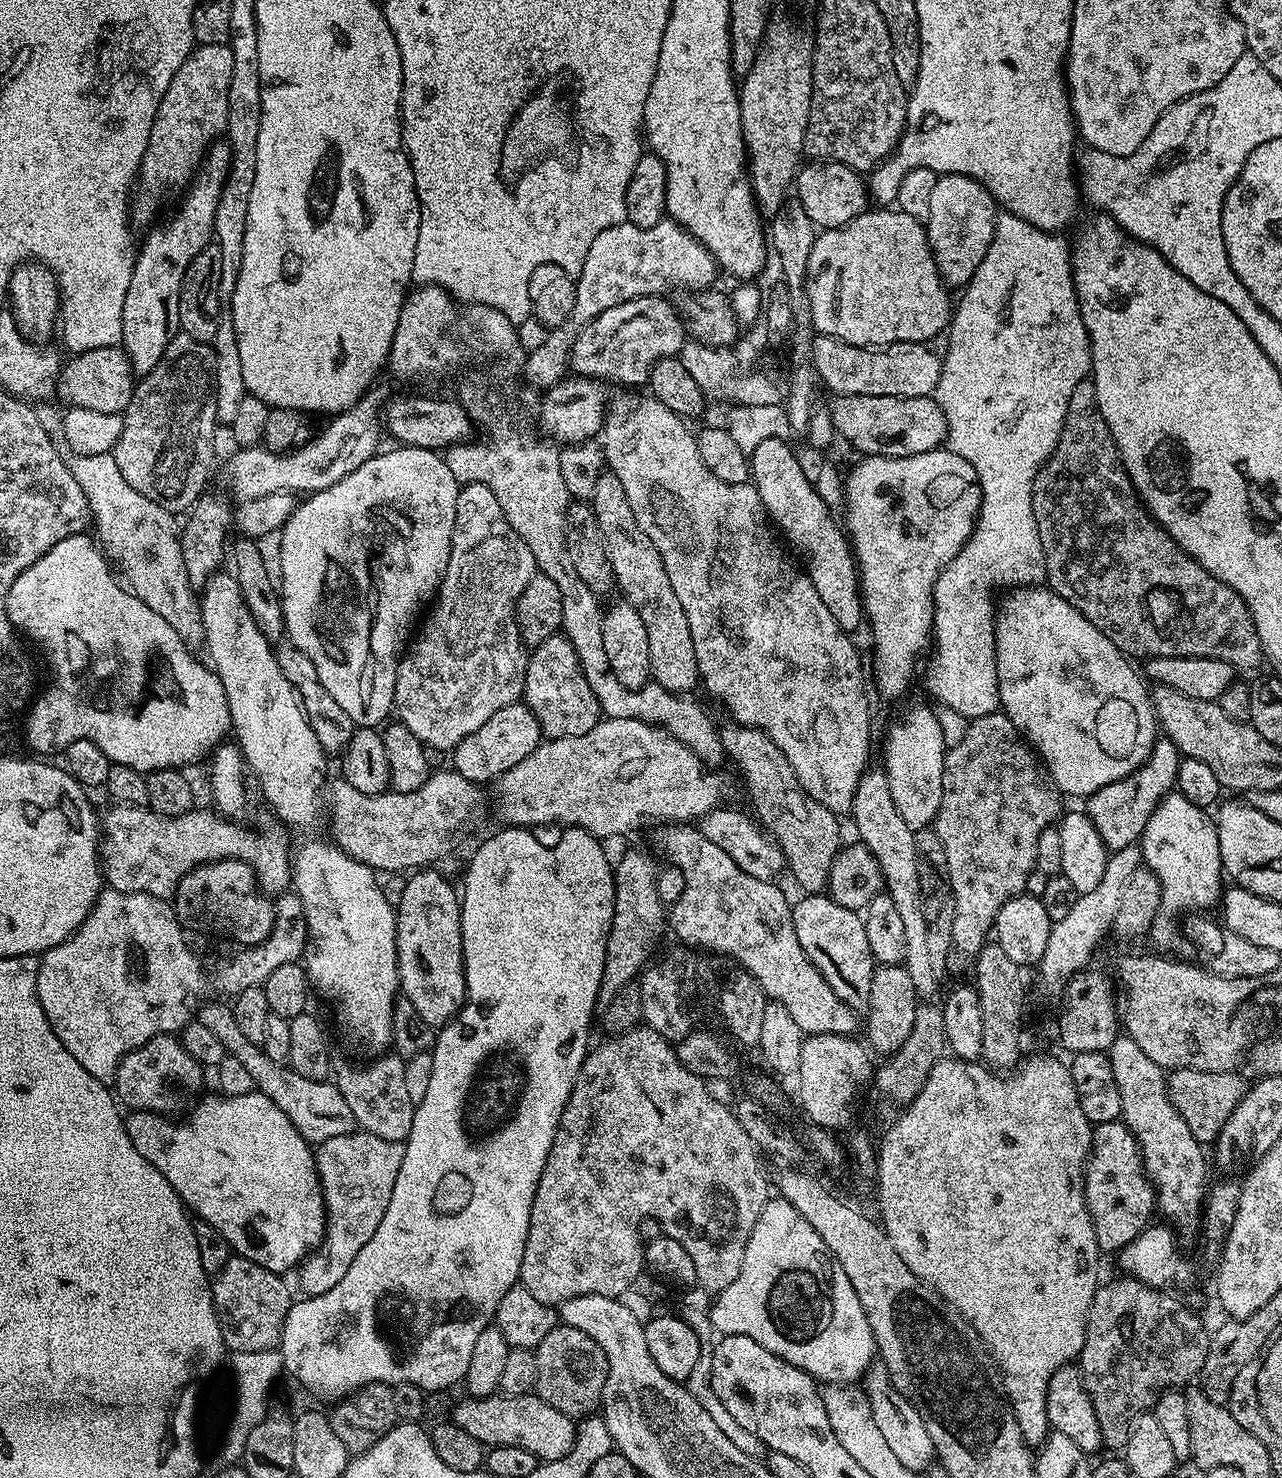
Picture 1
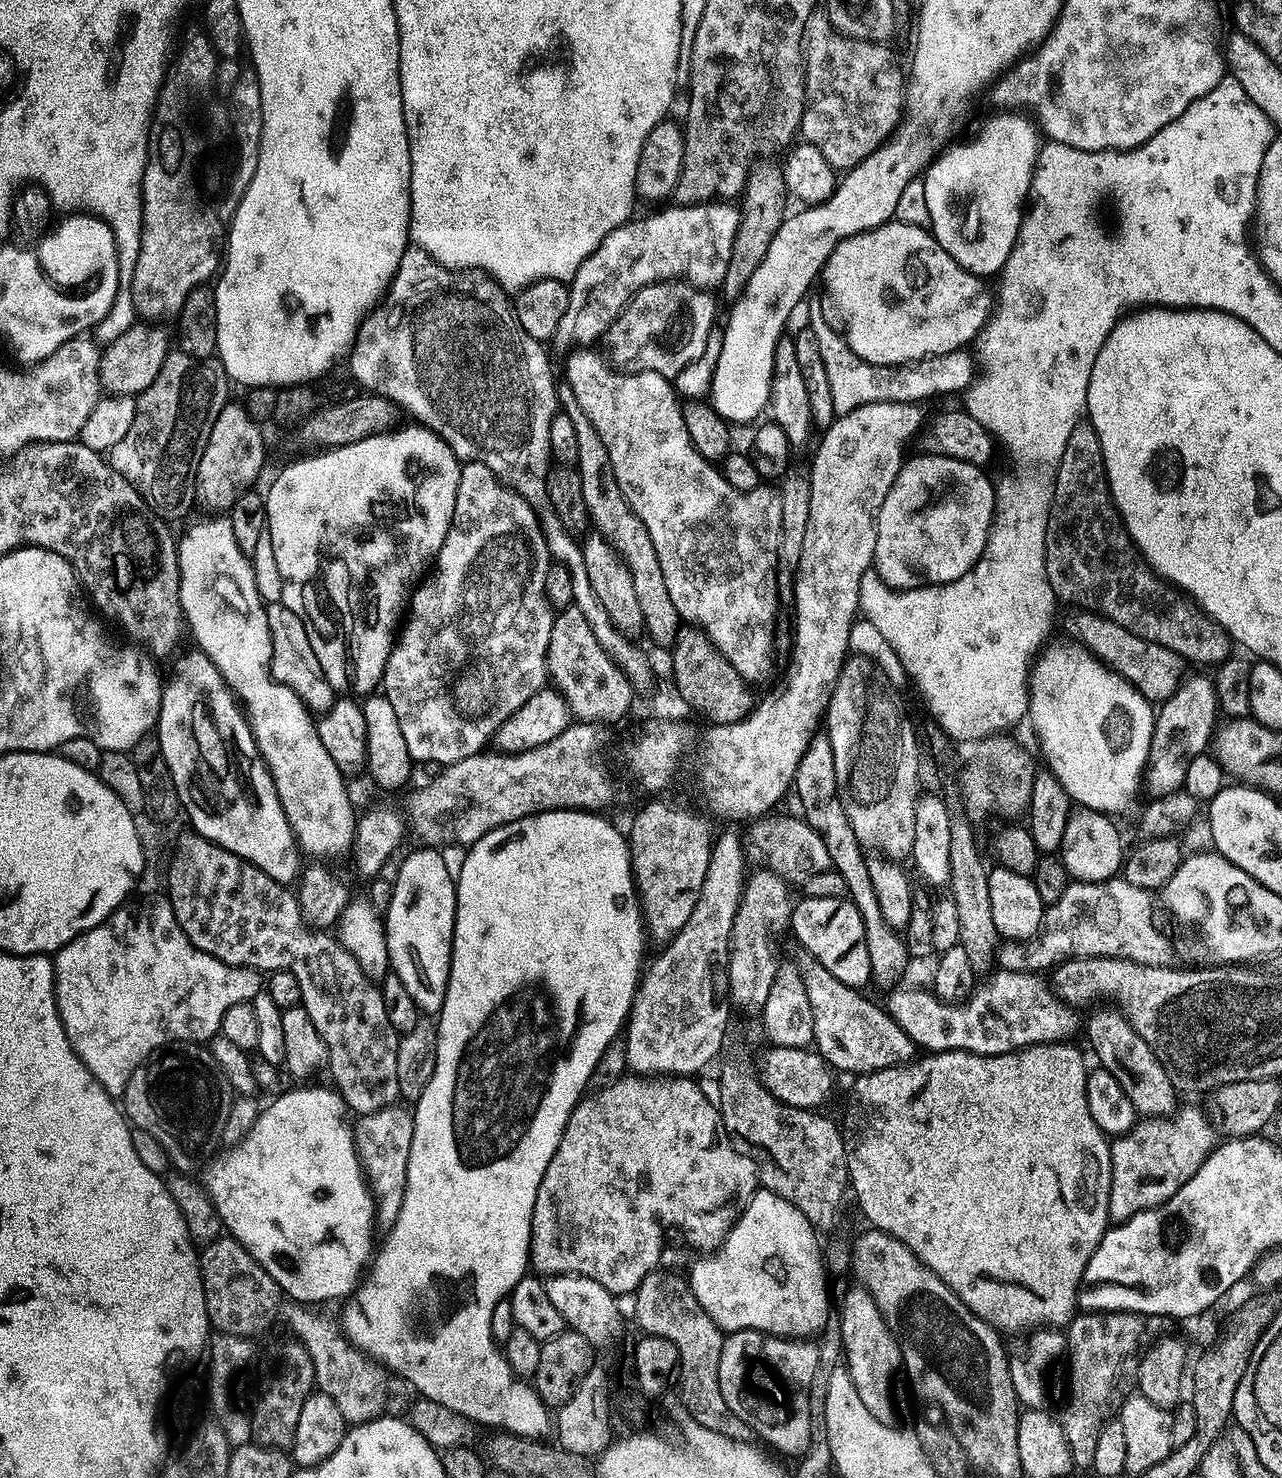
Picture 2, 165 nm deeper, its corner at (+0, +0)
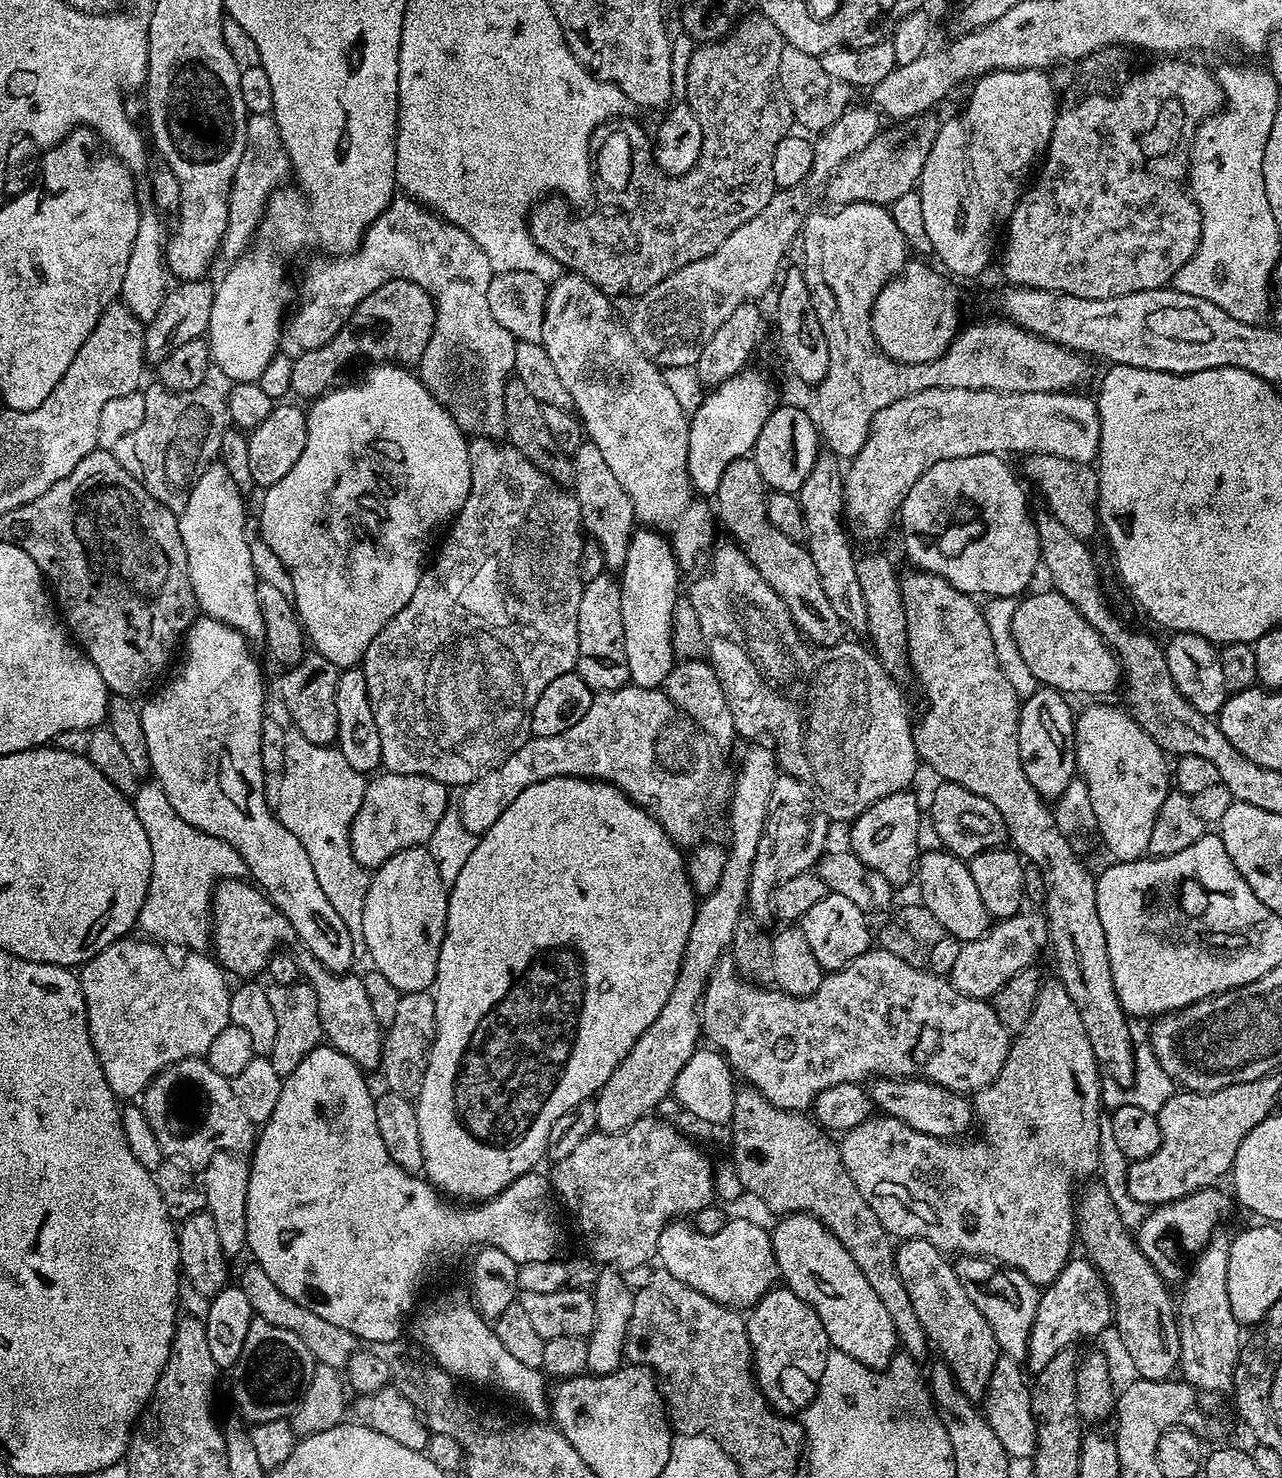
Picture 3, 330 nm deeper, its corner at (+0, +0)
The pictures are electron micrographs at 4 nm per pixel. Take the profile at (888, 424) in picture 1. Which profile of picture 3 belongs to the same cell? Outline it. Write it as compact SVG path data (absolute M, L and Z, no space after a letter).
M1032 454L1027 457L1024 472L1040 487L1048 502L1051 517L1076 536L1089 538L1098 529L1098 505L1100 502L1100 478L1092 464L1070 462L1054 454Z

